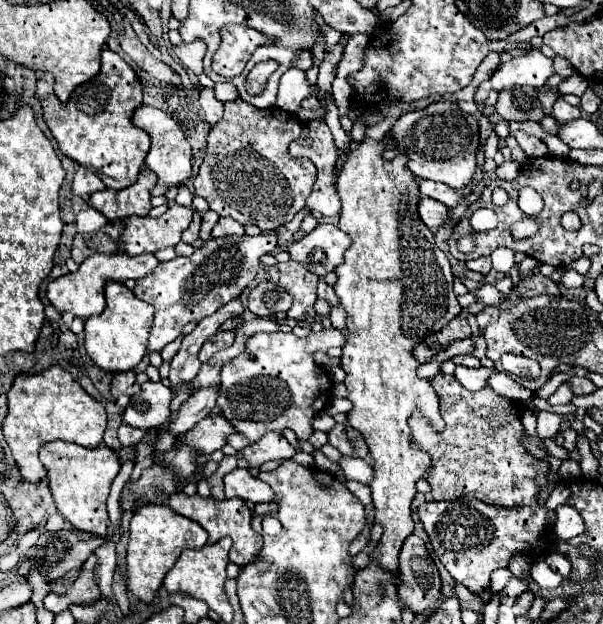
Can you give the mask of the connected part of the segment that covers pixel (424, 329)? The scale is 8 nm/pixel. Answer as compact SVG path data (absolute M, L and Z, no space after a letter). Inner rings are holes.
M385 136L383 140L363 138L363 142L357 144L357 146L347 154L347 160L345 160L343 168L341 168L341 172L337 174L337 192L339 192L339 198L341 198L341 204L343 204L341 220L339 220L337 226L339 226L341 230L345 230L345 232L351 236L351 246L349 246L349 250L345 252L345 262L343 262L341 266L337 266L337 270L335 270L339 278L337 278L337 282L335 282L333 288L335 288L335 294L337 294L339 302L341 302L341 306L343 306L345 312L347 312L347 328L349 328L349 332L351 332L351 338L345 342L345 346L343 346L343 356L341 356L341 358L343 358L343 370L345 370L345 374L347 374L347 376L345 376L345 386L347 386L347 390L349 390L349 396L347 396L347 398L353 402L353 410L349 412L349 426L353 426L355 430L359 430L359 432L365 436L365 442L367 442L367 446L369 446L371 458L375 460L375 464L373 464L375 476L373 476L373 482L371 482L371 496L373 496L373 506L375 506L375 514L377 514L375 522L383 524L385 534L383 534L381 542L377 544L377 548L375 548L375 552L373 552L373 558L377 558L379 564L381 564L385 570L391 570L393 574L397 574L397 570L399 570L399 562L397 562L397 560L399 560L399 550L401 550L405 538L413 532L411 502L413 502L413 498L415 498L415 494L417 494L417 490L415 490L415 482L417 482L419 478L425 476L425 468L429 466L429 454L409 448L409 444L411 444L411 430L409 430L409 426L407 426L407 418L409 418L415 410L419 410L419 412L421 412L421 414L423 414L423 416L425 416L437 430L443 430L443 426L445 426L445 422L443 422L443 418L441 418L441 414L439 414L437 394L435 394L435 390L433 390L433 386L429 384L427 378L419 378L419 376L417 376L419 362L411 356L411 350L413 350L423 338L427 338L429 334L441 330L441 328L447 326L455 316L459 316L461 306L459 306L459 302L457 302L457 296L453 294L453 272L451 272L451 262L449 262L449 258L445 256L445 252L441 252L441 250L437 248L435 238L433 238L433 232L431 232L431 230L421 222L421 218L419 218L419 212L417 212L417 204L419 204L419 198L421 198L421 194L419 194L419 182L417 182L417 176L407 168L407 154L403 152L403 154L395 156L393 160L383 160L383 152L389 150L389 148L393 148L393 146L395 146L395 142L393 142L389 136Z

